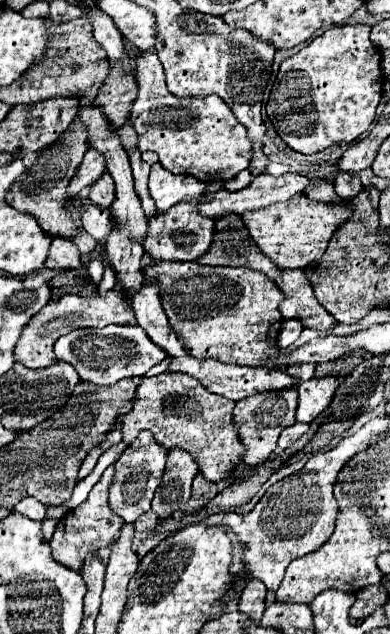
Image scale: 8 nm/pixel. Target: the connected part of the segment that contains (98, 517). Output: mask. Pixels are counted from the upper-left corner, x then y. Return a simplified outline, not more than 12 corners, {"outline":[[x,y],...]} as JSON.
{"outline":[[109,465],[89,497],[65,513],[51,557],[81,571],[87,553],[115,541],[125,521],[111,513]]}

